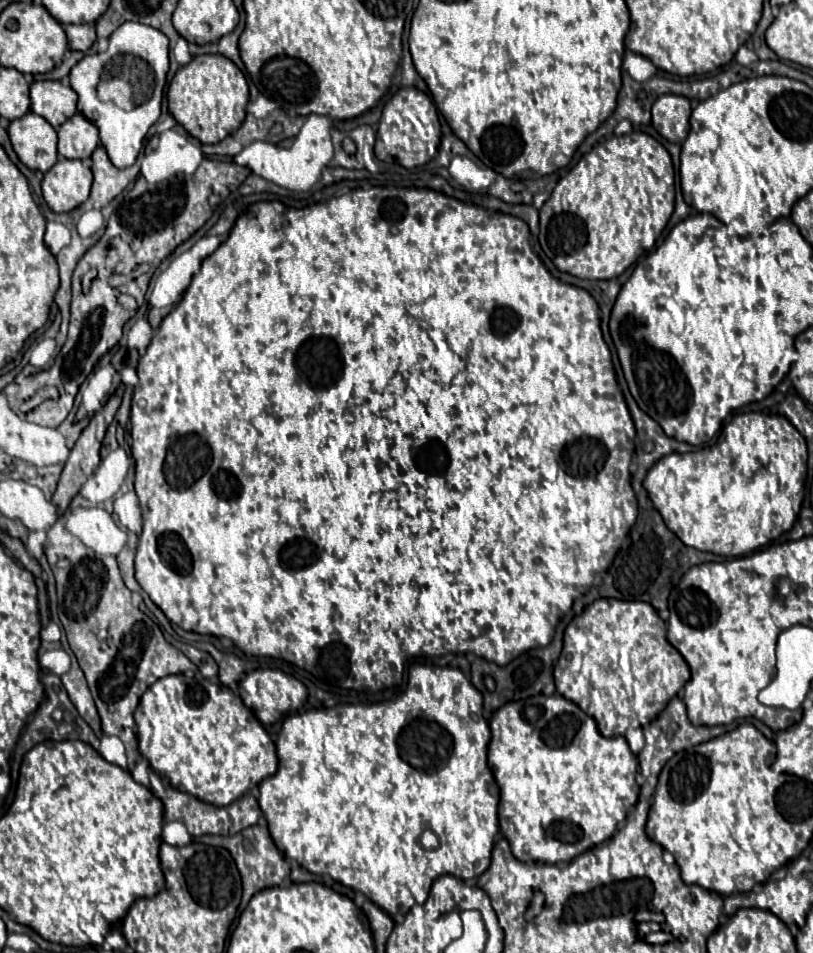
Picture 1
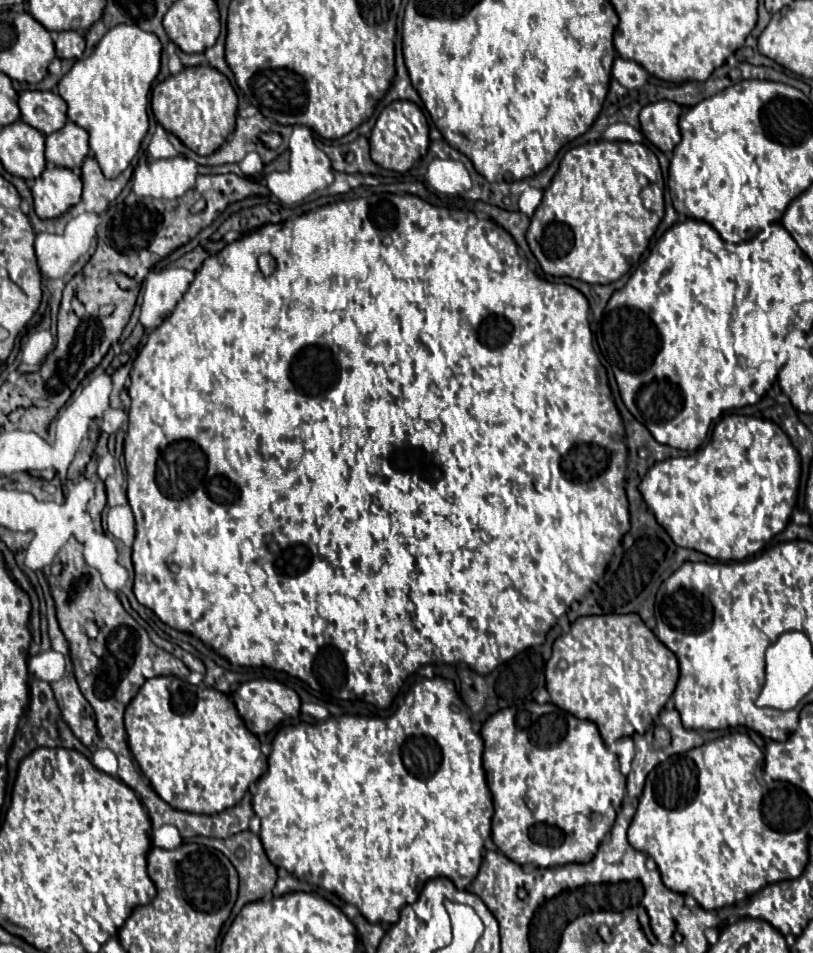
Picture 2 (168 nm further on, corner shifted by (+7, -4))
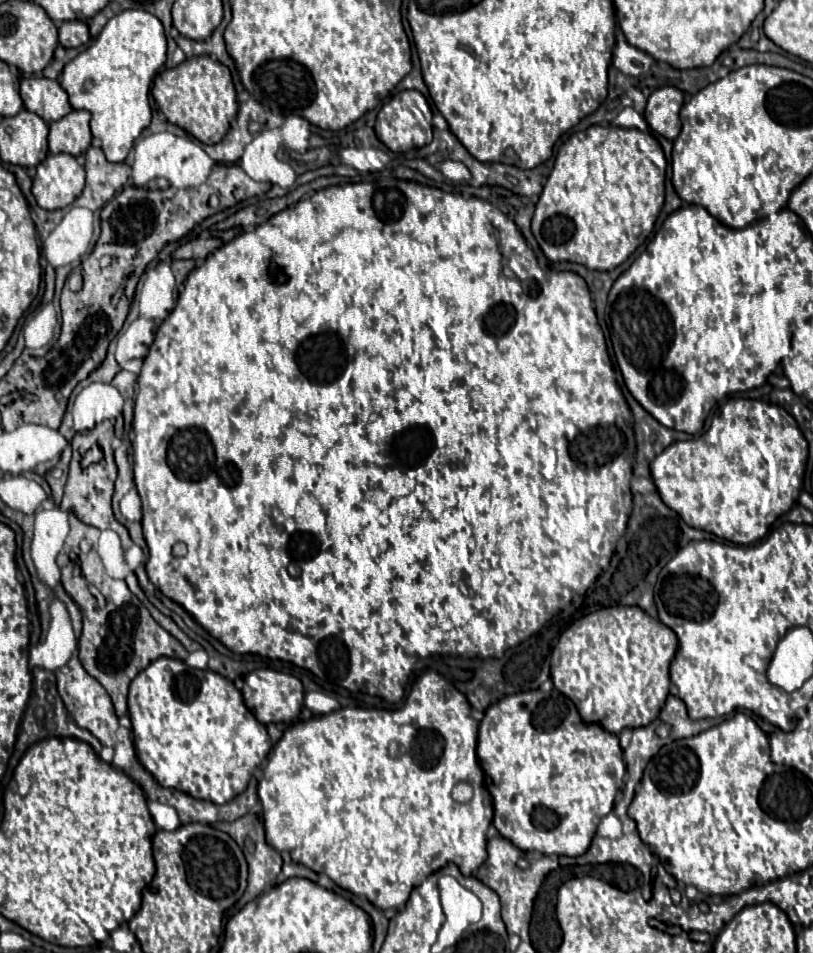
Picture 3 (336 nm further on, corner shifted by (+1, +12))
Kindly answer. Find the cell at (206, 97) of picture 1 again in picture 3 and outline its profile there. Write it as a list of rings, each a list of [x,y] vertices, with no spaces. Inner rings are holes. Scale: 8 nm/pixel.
[[[210,56],[188,58],[180,66],[160,72],[154,80],[152,96],[168,122],[184,128],[202,144],[220,142],[228,132],[230,122],[238,114],[236,90],[230,70],[224,64],[214,62]]]

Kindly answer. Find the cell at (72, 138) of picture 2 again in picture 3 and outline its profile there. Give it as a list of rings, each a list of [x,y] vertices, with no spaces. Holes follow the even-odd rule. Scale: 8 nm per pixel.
[[[72,110],[62,120],[52,122],[48,134],[50,154],[60,154],[60,152],[66,152],[70,156],[84,154],[92,140],[88,122],[90,114],[84,110]]]

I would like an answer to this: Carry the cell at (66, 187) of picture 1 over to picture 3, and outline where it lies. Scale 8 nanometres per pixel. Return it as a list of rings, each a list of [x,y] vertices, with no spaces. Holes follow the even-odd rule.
[[[50,154],[38,164],[32,182],[36,204],[44,210],[58,210],[72,204],[84,190],[84,166],[70,154]]]

